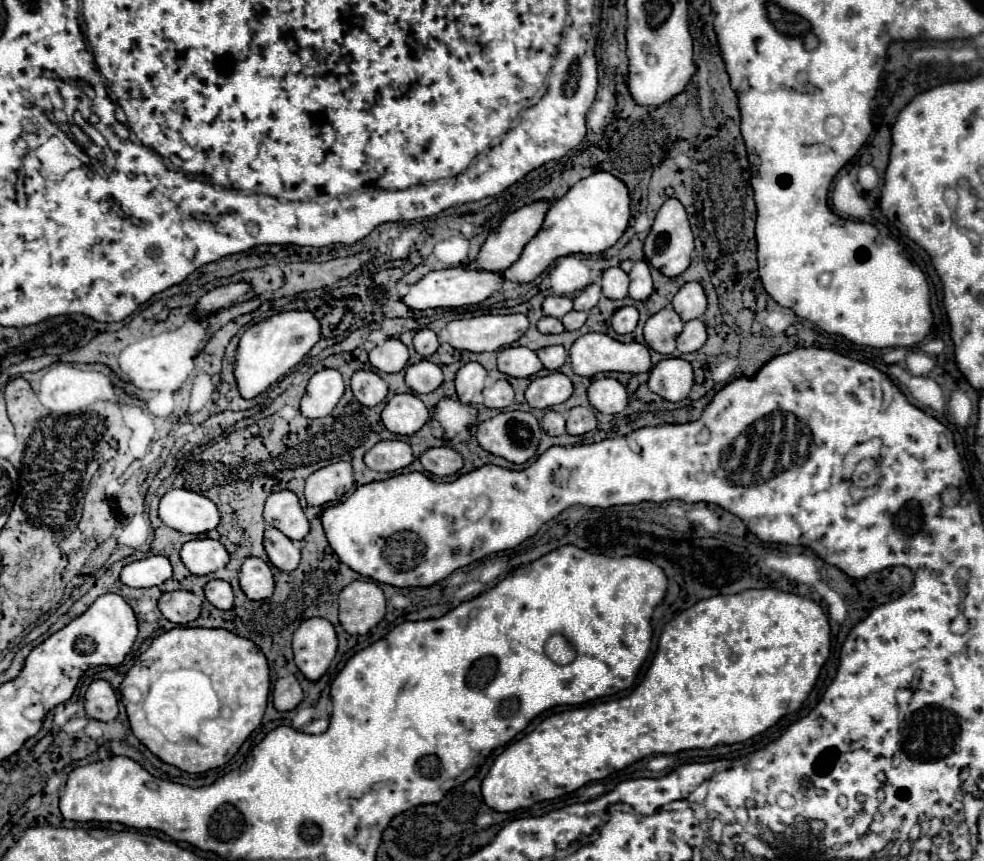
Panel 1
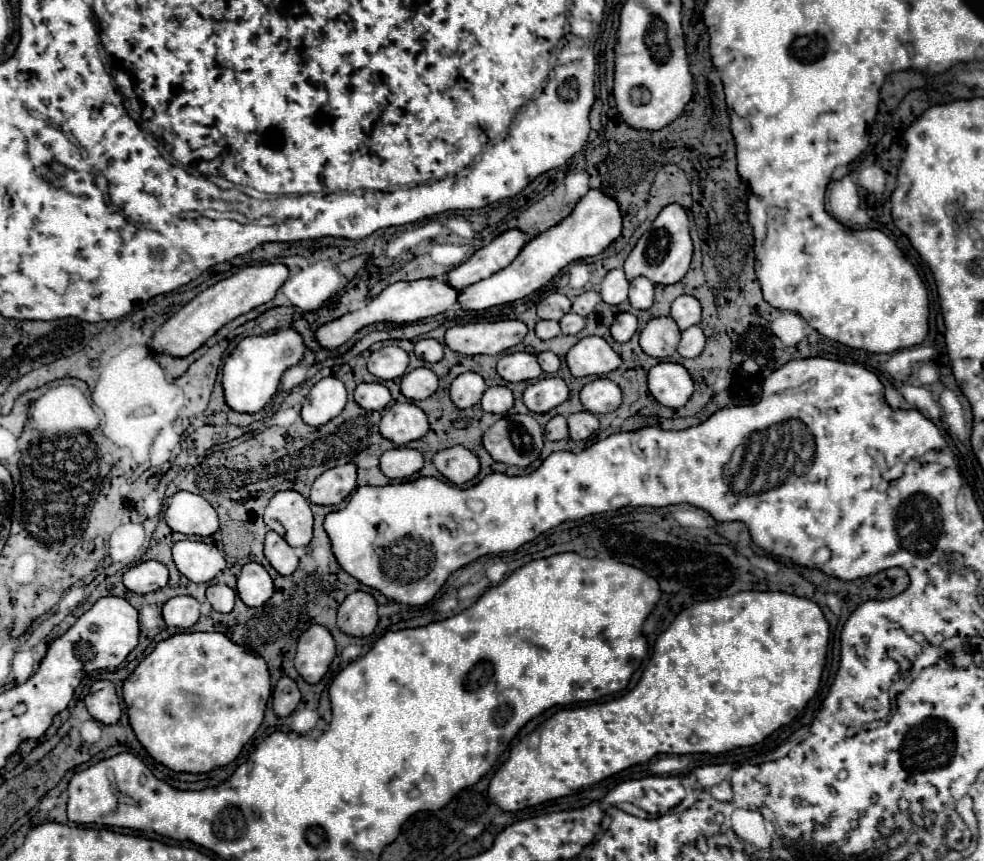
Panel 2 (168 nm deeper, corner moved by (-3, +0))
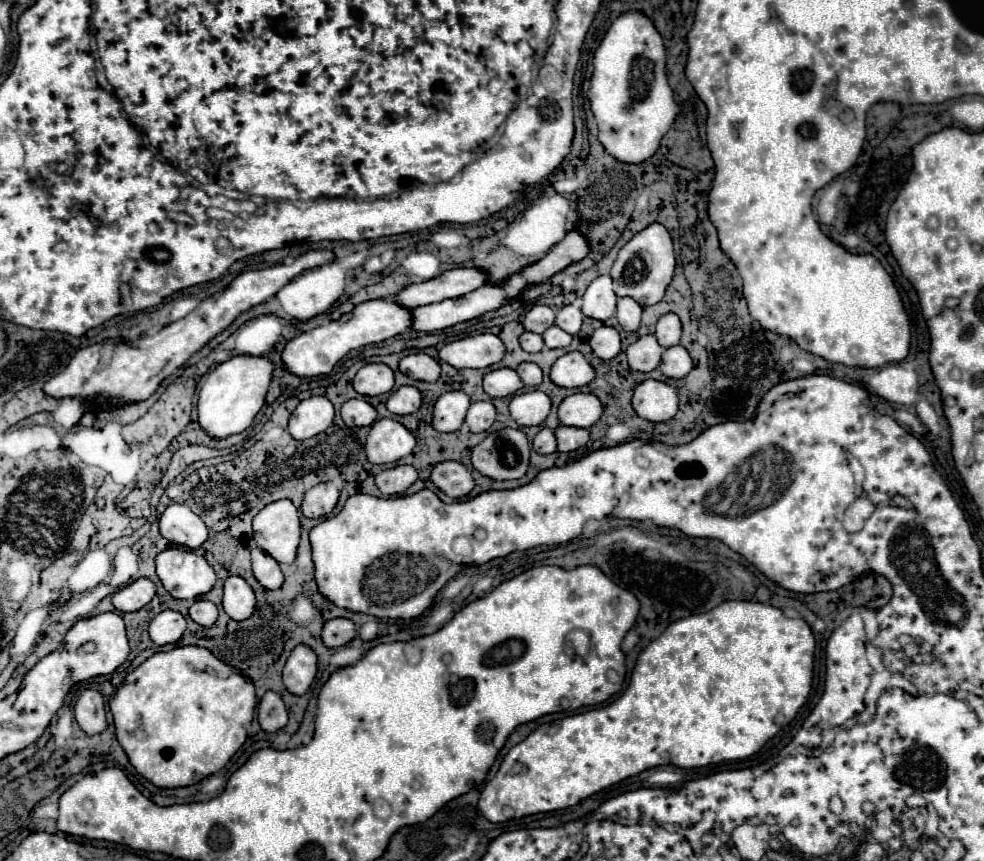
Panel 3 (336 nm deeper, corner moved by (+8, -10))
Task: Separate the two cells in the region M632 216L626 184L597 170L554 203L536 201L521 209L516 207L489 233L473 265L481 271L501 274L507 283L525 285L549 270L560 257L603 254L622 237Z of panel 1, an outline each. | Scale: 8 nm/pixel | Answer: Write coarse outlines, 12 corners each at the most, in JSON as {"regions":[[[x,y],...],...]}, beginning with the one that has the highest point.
{"regions":[[[597,170],[551,203],[502,271],[525,285],[560,257],[603,254],[632,216],[626,184]],[[551,203],[516,207],[473,261],[502,274],[540,231]]]}

